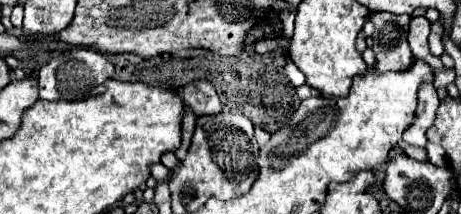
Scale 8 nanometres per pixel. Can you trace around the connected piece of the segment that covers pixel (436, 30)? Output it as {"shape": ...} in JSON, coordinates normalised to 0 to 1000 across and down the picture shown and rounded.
{"shape":[[[952,103],[935,117],[928,173],[931,234],[937,257],[954,266],[963,248],[963,215],[957,192],[961,131]]]}

